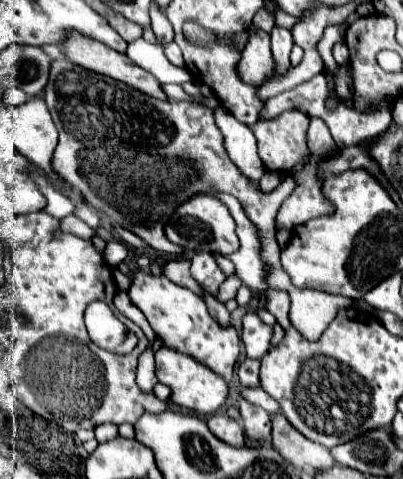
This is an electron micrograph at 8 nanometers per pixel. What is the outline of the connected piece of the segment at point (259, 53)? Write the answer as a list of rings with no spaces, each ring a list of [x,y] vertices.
[[[252,24],[248,42],[242,50],[238,72],[244,82],[256,86],[272,72],[272,68],[274,68],[274,58],[270,52],[270,34]]]

